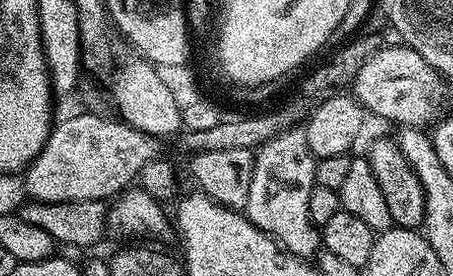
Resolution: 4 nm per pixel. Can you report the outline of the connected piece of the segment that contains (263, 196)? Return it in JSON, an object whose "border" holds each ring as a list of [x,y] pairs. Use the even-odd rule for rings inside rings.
{"border":[[[294,126],[285,132],[280,132],[275,138],[256,149],[253,157],[253,173],[251,174],[251,190],[247,194],[247,202],[243,209],[244,215],[249,217],[250,222],[259,230],[263,230],[272,236],[281,247],[286,248],[292,256],[313,258],[318,255],[322,247],[321,230],[314,224],[309,213],[311,202],[311,190],[315,187],[315,166],[317,160],[313,151],[307,146],[304,127]]]}

